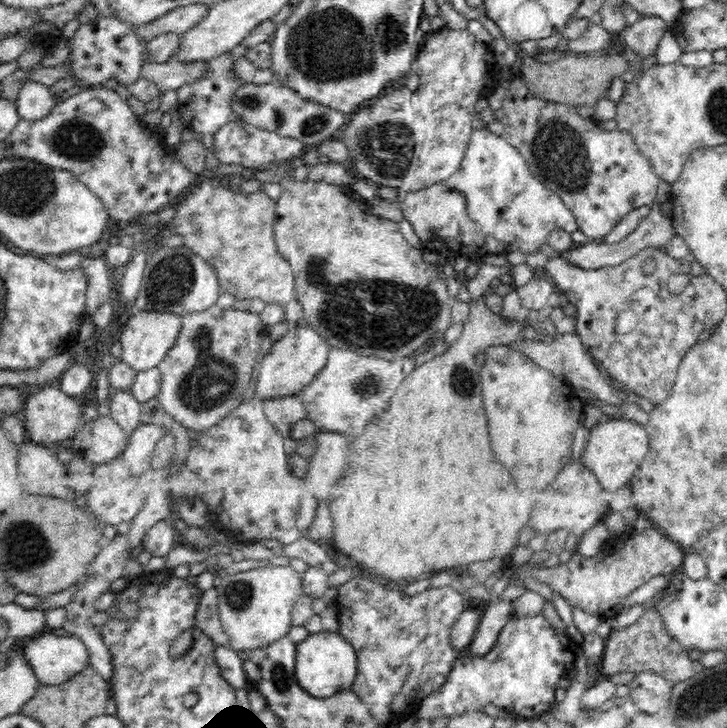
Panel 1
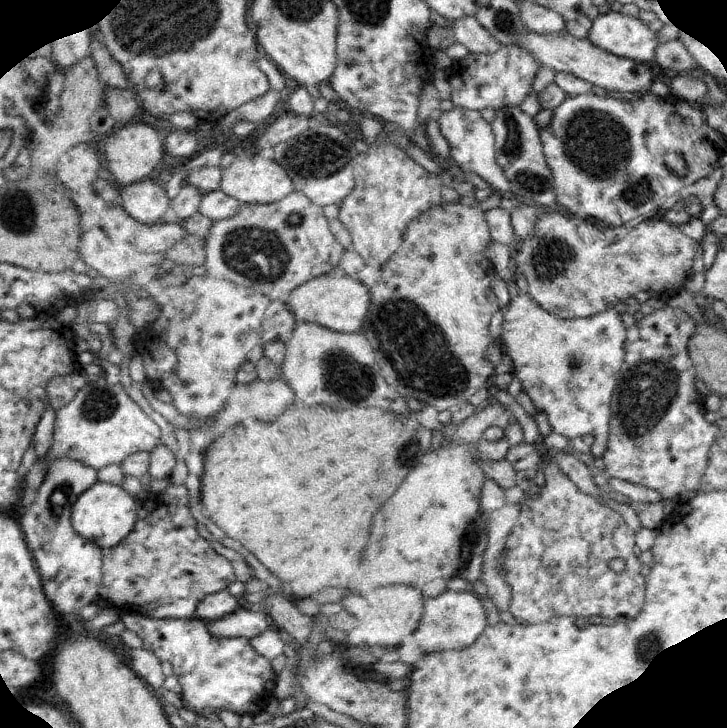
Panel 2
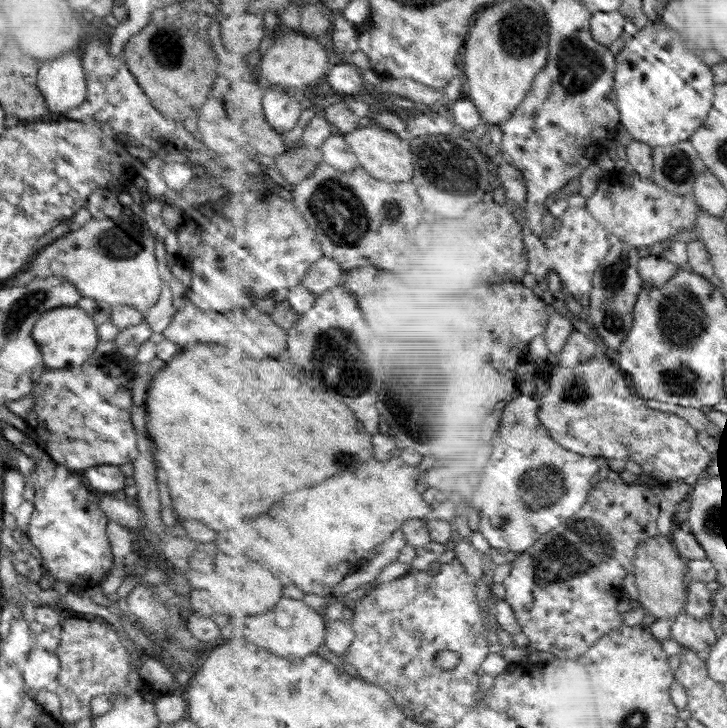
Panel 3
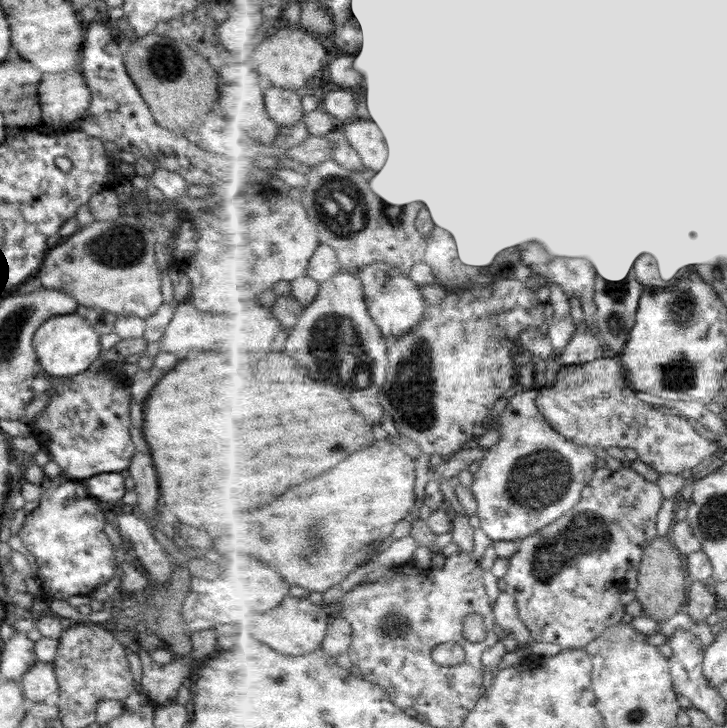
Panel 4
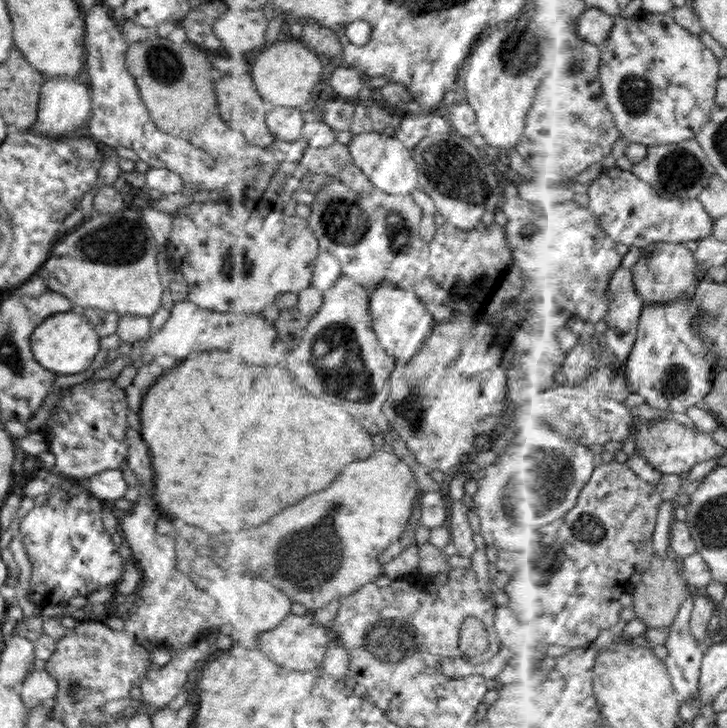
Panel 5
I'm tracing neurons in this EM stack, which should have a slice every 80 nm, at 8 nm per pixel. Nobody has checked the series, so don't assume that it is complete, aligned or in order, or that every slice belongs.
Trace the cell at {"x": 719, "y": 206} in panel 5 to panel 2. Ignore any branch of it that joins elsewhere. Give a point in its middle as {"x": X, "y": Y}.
{"x": 537, "y": 17}

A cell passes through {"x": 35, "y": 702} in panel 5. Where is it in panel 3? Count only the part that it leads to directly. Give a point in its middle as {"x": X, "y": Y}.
{"x": 40, "y": 669}

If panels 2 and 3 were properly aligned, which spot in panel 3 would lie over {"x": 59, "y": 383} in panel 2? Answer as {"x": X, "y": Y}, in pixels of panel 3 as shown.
{"x": 104, "y": 203}

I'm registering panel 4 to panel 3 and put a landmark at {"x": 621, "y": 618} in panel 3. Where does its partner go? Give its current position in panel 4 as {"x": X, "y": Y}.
{"x": 621, "y": 611}

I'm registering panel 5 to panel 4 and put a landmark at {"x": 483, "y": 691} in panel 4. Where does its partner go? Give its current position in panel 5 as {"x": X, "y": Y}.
{"x": 483, "y": 704}

